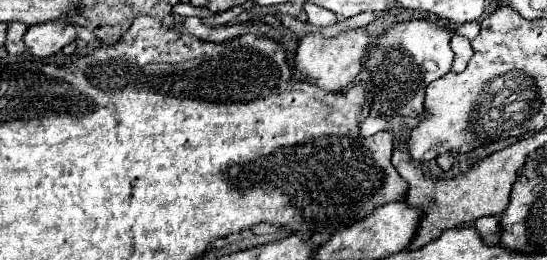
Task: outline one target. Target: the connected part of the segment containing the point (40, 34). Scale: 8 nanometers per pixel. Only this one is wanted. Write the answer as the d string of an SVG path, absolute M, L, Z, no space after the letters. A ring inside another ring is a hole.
M47 21L37 23L27 29L23 35L23 43L33 57L51 57L61 51L67 43L75 41L77 27L65 21Z

